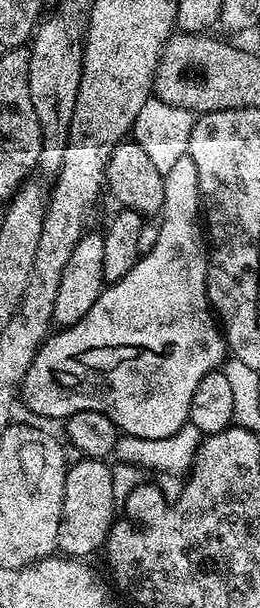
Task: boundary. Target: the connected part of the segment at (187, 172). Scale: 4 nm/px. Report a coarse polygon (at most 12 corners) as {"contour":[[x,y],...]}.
{"contour":[[196,161],[156,249],[22,379],[42,419],[172,437],[228,348],[206,297]]}

